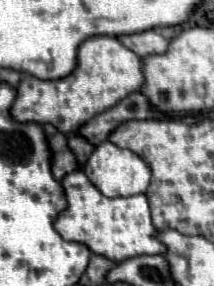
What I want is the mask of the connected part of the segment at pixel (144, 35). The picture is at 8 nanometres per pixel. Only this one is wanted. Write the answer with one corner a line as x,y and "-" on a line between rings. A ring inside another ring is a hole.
145,30
137,34
125,34
117,38
123,46
129,46
137,56
149,56
149,54
161,54
167,50
167,40
157,30

